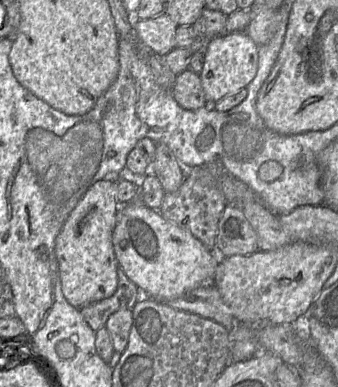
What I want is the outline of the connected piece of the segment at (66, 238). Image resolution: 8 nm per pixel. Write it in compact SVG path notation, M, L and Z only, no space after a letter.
M98 180L85 193L72 210L55 240L62 292L69 304L80 309L88 304L111 297L117 289L117 260L112 243L120 204L117 201L118 182Z

